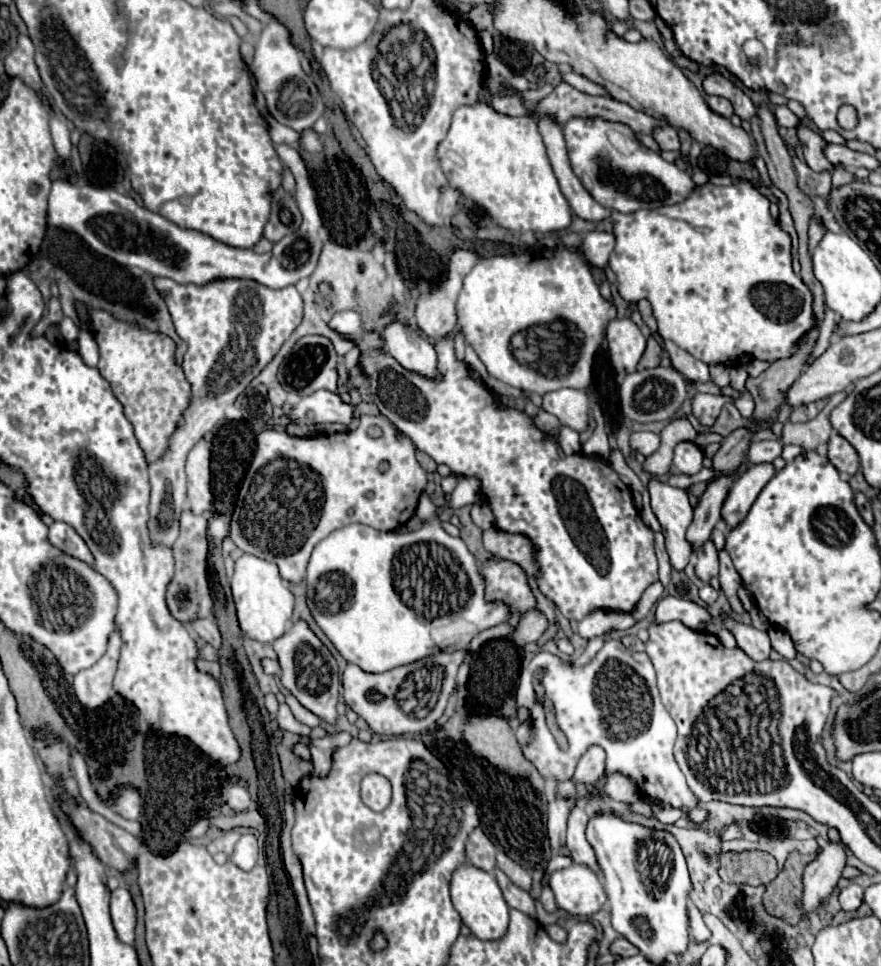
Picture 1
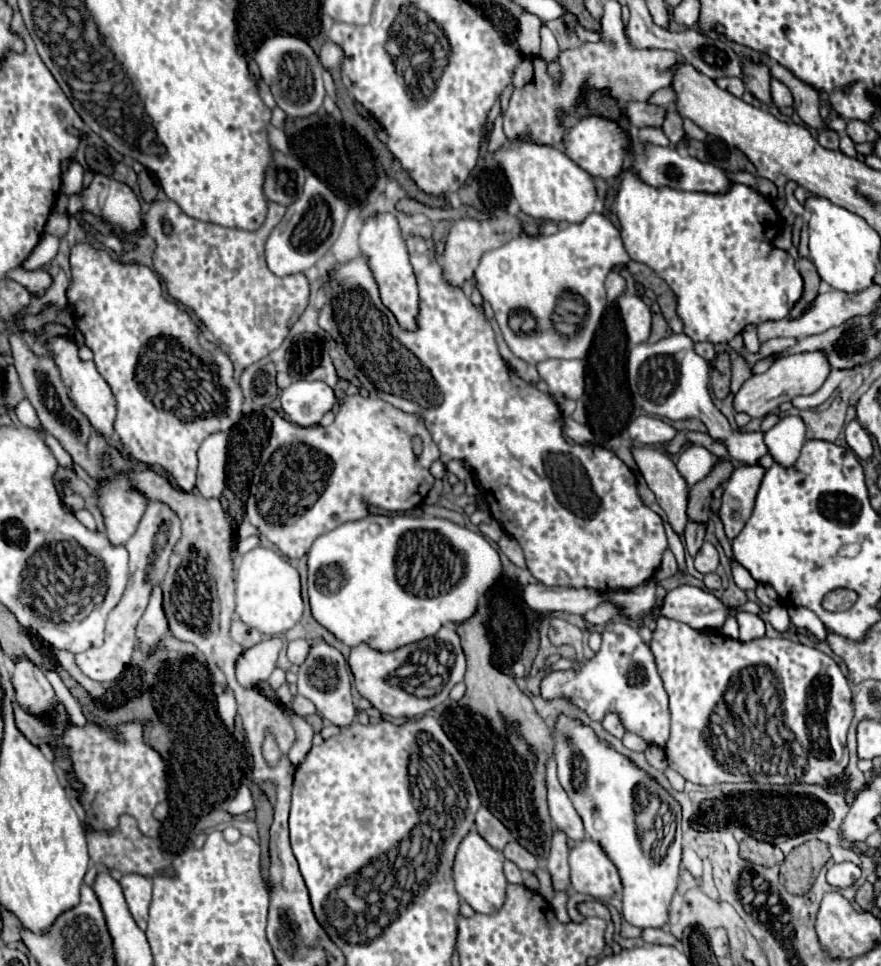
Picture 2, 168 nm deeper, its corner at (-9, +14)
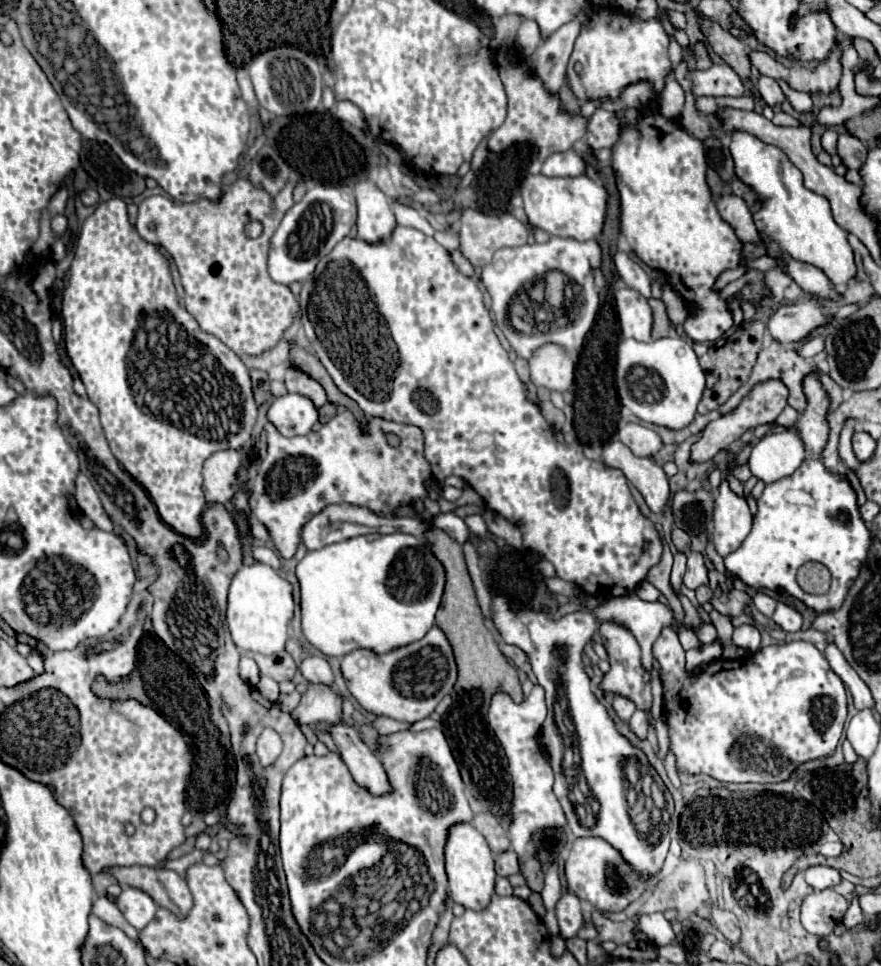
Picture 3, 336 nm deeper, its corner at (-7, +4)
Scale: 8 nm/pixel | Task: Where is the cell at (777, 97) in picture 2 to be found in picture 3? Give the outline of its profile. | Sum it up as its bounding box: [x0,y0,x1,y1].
[757,76,785,108]

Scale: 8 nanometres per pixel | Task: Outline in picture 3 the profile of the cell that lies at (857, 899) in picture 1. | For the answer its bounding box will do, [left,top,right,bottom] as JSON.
[805,866,843,890]

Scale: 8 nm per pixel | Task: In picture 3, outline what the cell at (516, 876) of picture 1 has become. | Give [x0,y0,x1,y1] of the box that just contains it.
[495,850,521,876]

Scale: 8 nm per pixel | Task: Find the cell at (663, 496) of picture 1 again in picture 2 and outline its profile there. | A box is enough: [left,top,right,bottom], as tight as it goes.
[631,446,689,534]

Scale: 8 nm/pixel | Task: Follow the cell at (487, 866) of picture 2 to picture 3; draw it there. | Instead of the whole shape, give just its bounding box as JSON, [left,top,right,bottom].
[445,824,495,910]

